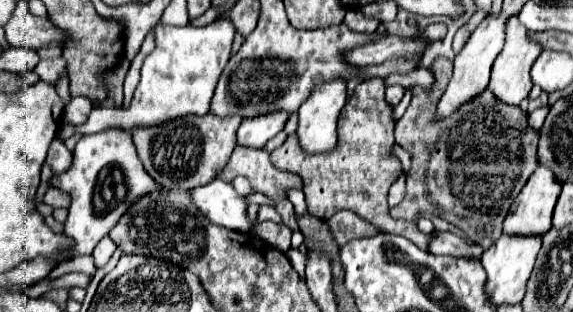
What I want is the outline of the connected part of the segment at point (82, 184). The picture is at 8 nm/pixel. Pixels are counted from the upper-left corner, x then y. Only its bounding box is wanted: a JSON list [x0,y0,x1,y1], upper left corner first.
[50,127,162,255]

